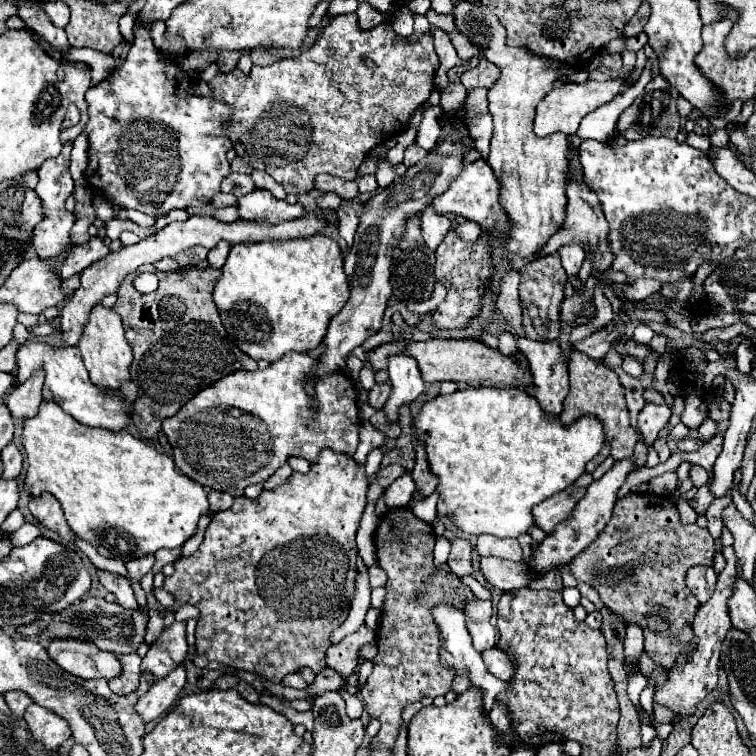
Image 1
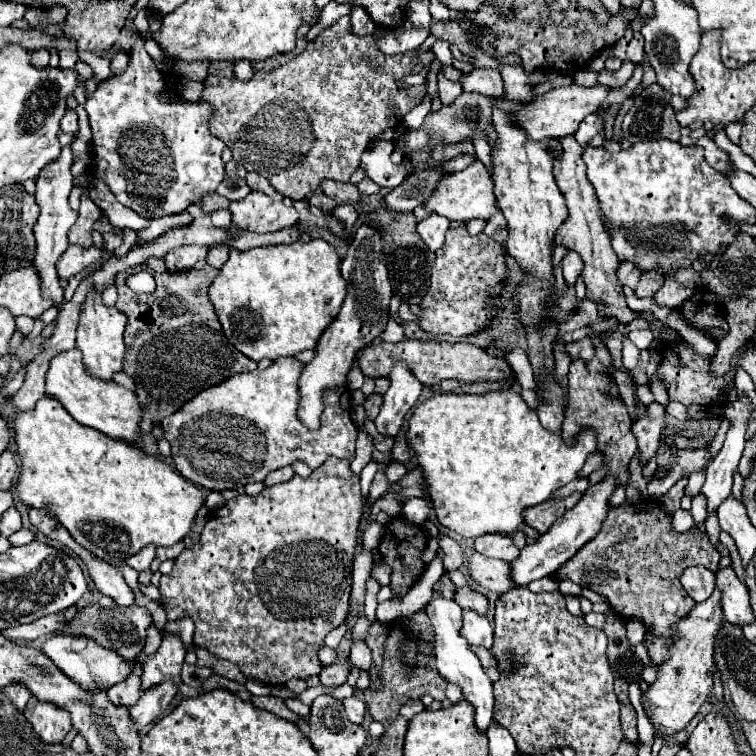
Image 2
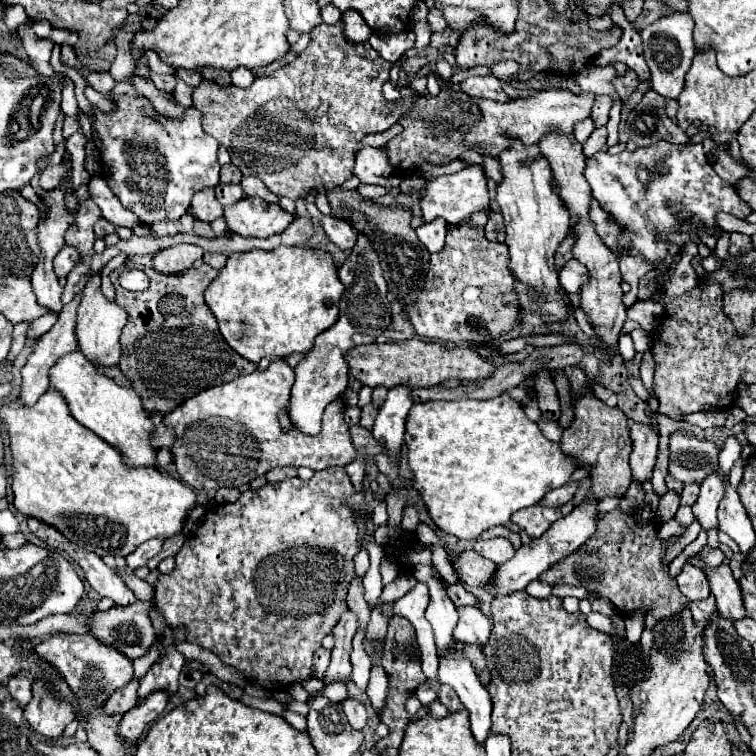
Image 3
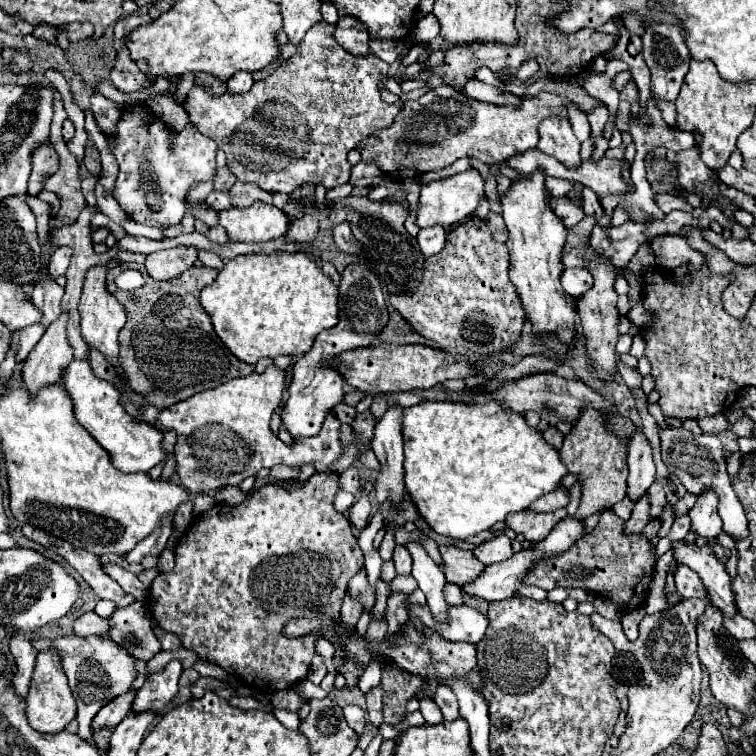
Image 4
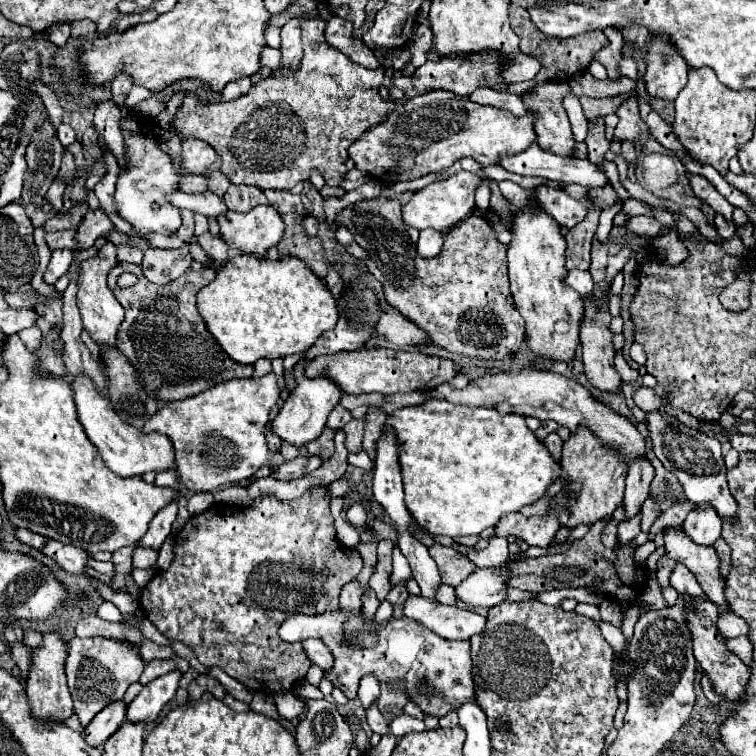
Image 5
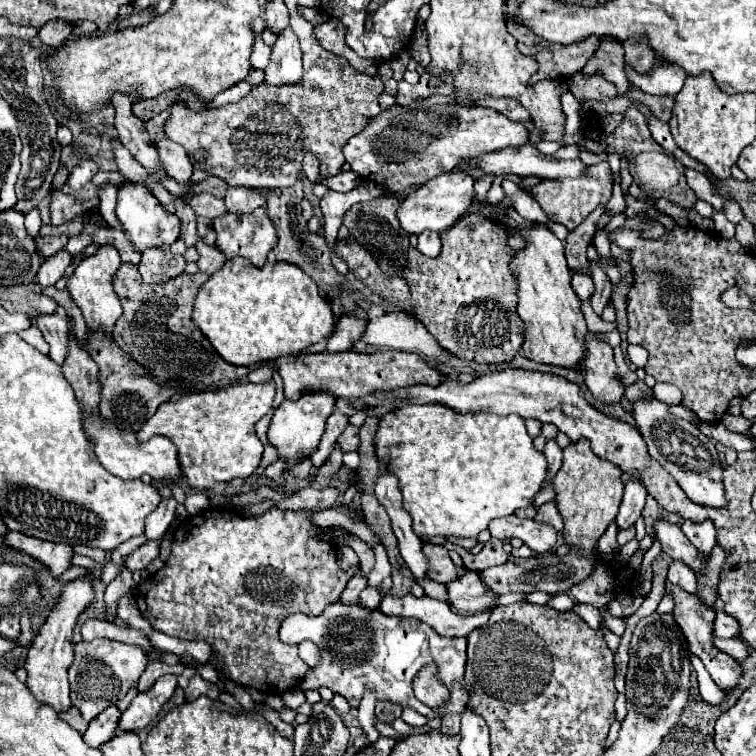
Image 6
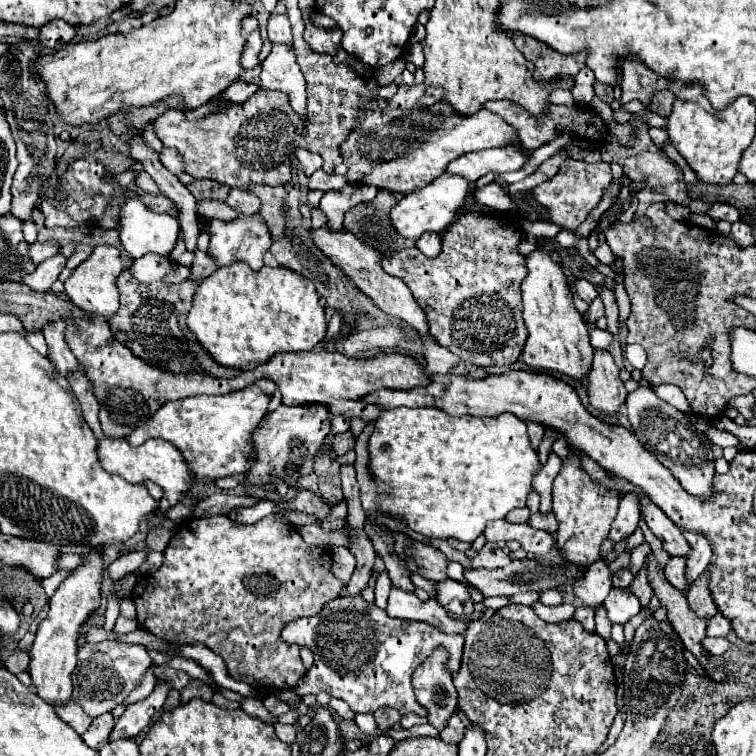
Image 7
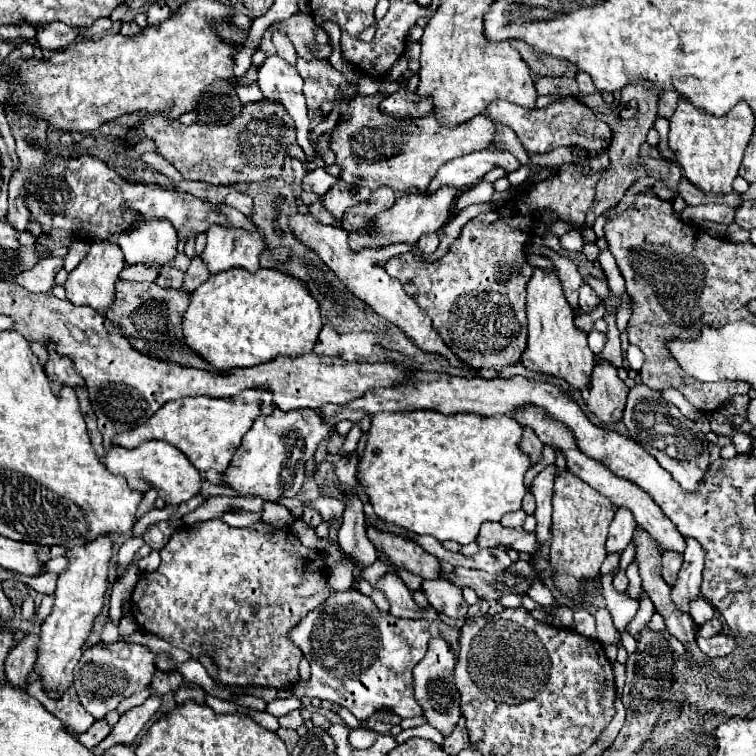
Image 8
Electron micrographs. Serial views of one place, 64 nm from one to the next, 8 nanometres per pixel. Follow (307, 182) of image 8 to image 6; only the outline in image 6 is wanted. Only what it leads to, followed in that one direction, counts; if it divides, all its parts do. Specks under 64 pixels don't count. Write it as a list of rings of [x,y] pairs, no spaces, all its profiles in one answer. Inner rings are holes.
[[[340,172],[338,176],[332,176],[330,180],[322,180],[322,176],[318,176],[316,182],[324,184],[326,188],[336,190],[336,192],[350,192],[360,182],[360,178],[354,176],[354,172]]]

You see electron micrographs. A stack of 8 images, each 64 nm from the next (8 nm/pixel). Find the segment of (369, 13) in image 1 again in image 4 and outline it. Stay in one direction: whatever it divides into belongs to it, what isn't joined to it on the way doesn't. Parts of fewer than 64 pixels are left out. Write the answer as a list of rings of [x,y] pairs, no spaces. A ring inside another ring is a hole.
[[[346,16],[338,18],[334,36],[336,36],[336,42],[340,42],[340,46],[344,46],[346,52],[352,52],[354,56],[370,54],[368,30],[362,24],[358,24],[356,18],[346,18]]]

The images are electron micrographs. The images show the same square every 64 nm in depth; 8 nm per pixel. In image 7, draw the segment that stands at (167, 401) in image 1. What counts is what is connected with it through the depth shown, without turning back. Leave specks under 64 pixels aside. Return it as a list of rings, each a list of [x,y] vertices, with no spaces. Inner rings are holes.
[[[128,268],[116,280],[120,290],[120,312],[112,316],[110,326],[114,336],[124,342],[136,356],[144,358],[152,366],[170,372],[204,372],[212,378],[232,378],[238,376],[242,370],[226,368],[216,364],[208,352],[196,342],[192,332],[186,326],[188,310],[192,308],[192,296],[198,288],[196,282],[184,280],[182,284],[140,284],[128,274]]]

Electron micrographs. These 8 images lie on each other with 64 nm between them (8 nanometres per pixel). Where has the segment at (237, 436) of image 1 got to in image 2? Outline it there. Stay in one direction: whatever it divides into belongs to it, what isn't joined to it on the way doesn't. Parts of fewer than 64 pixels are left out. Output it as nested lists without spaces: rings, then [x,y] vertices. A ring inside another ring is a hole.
[[[278,358],[266,370],[244,372],[228,378],[224,384],[212,386],[200,394],[196,394],[184,408],[166,416],[162,420],[164,438],[172,446],[172,460],[180,476],[184,476],[194,486],[222,492],[222,490],[242,490],[248,482],[264,482],[266,474],[278,470],[282,466],[290,466],[300,460],[316,470],[330,456],[340,460],[352,460],[354,444],[358,430],[350,420],[350,392],[346,388],[328,390],[324,394],[324,412],[320,430],[308,430],[296,416],[298,408],[298,378],[304,364],[296,362],[296,358]]]

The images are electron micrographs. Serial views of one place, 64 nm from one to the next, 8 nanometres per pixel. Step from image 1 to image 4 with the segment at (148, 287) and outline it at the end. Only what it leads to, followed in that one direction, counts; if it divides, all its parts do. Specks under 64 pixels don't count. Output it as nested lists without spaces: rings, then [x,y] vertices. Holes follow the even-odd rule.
[[[124,270],[118,278],[116,278],[116,286],[120,290],[132,290],[132,288],[140,288],[144,284],[144,278],[138,270]]]

